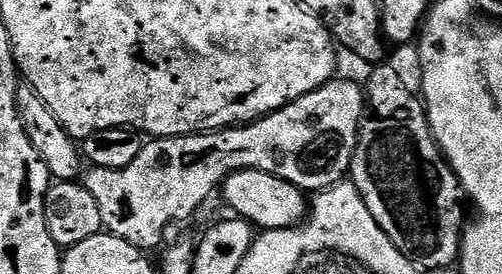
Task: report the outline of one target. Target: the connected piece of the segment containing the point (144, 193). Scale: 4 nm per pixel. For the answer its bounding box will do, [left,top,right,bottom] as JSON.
[83,77,367,249]

